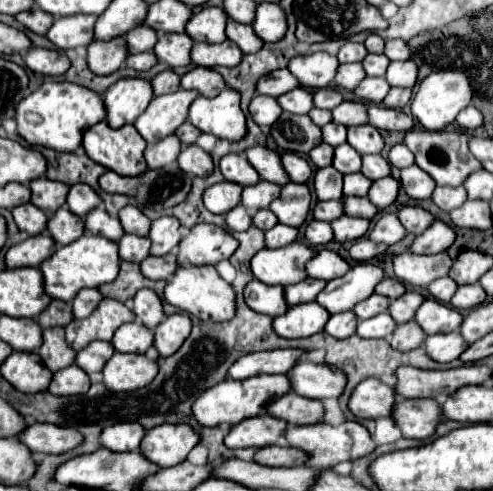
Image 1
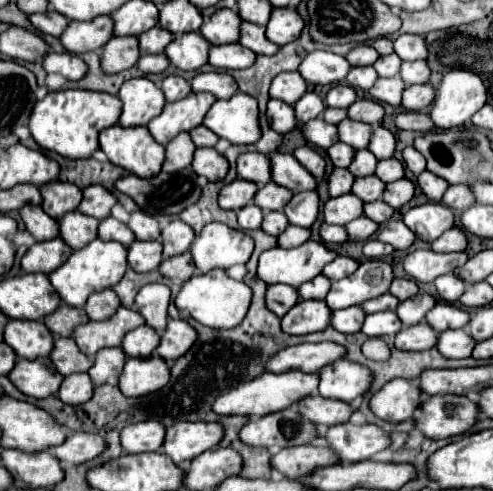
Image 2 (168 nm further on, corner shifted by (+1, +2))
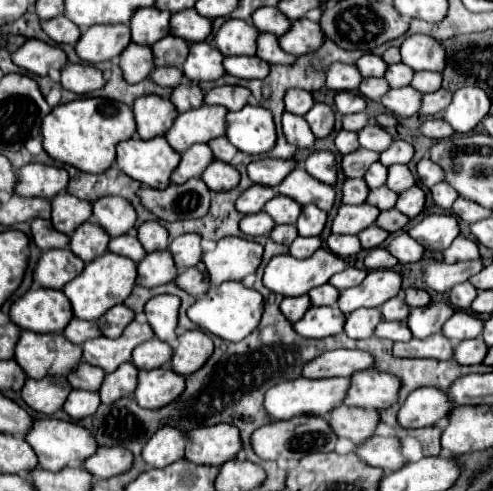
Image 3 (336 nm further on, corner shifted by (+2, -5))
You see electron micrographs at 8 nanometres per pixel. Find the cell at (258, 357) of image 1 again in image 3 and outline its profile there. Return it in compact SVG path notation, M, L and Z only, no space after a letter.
M335 349L325 351L317 359L311 359L301 369L303 377L323 379L323 377L349 377L355 371L373 365L373 357L361 349Z

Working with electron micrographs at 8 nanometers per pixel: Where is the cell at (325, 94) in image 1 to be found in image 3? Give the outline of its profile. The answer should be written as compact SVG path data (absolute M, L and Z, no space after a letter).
M341 91L335 95L335 109L343 115L359 113L365 109L365 97L361 97L355 91Z

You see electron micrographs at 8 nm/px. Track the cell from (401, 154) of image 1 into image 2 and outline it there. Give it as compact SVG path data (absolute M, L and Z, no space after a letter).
M406 148L404 152L402 152L402 156L404 156L404 160L406 160L406 166L418 176L420 172L424 172L426 170L426 158L416 150L416 148Z

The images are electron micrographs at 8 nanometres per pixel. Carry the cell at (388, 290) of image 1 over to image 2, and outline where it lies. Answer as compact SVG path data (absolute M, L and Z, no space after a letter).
M396 278L390 286L390 294L394 294L398 300L406 300L418 294L418 284L414 280L406 280L406 278Z

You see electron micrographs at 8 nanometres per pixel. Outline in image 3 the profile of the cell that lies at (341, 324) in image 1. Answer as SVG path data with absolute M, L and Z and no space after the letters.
M357 309L347 315L345 333L351 339L369 339L379 321L381 321L379 309Z

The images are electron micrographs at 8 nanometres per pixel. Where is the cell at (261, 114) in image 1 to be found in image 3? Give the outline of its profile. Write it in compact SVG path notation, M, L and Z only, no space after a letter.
M285 111L283 117L281 117L281 125L283 125L285 139L291 145L295 145L295 147L313 147L315 135L311 133L311 129L309 129L309 125L303 117L297 117L297 115Z

